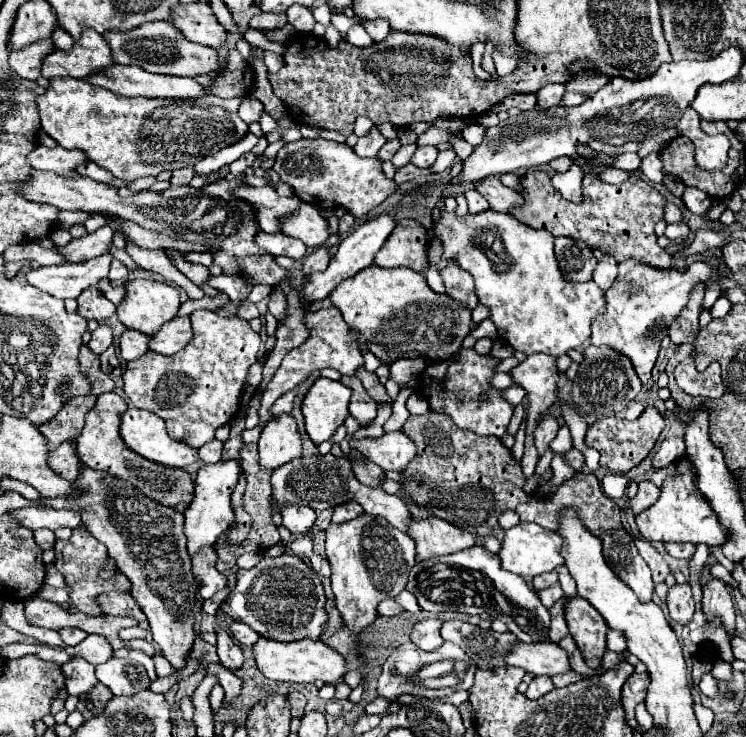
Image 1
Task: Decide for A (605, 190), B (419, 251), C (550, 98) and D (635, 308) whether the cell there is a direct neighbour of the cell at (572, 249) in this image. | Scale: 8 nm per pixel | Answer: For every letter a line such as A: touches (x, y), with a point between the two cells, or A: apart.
A: touches (576, 239)
B: apart
C: apart
D: apart

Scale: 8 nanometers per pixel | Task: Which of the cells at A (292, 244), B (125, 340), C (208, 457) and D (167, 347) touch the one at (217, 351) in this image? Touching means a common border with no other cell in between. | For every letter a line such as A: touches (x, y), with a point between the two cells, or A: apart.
A: apart
B: touches (138, 357)
C: touches (205, 443)
D: touches (181, 348)

